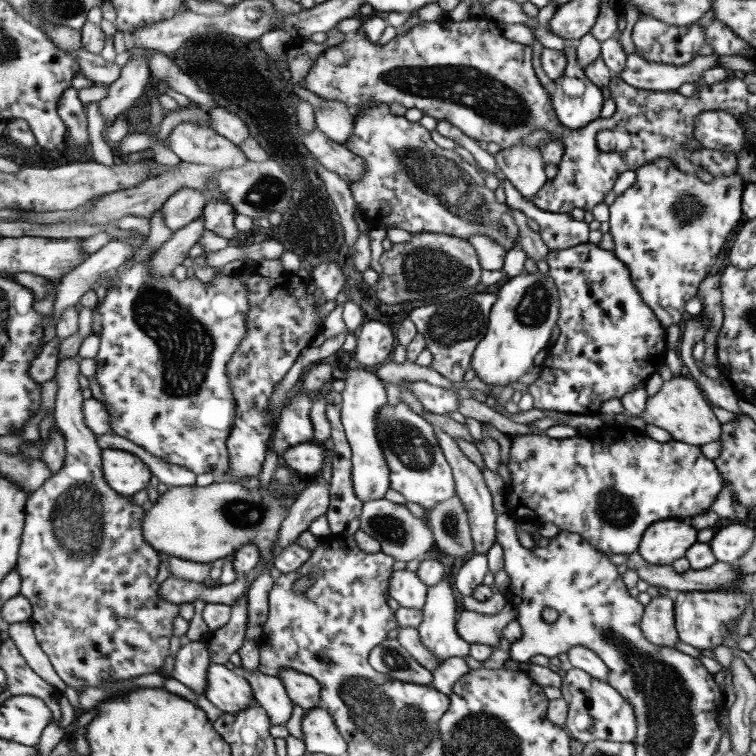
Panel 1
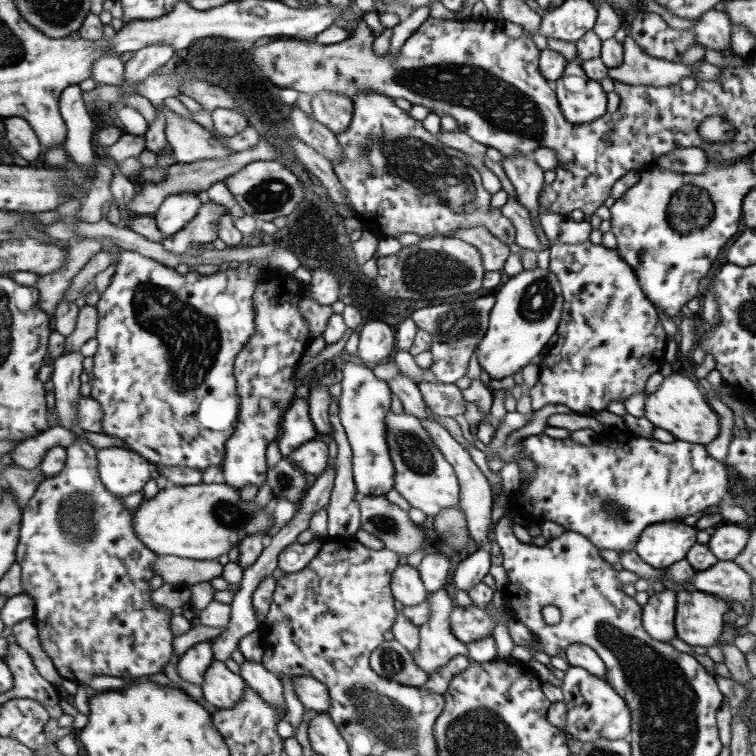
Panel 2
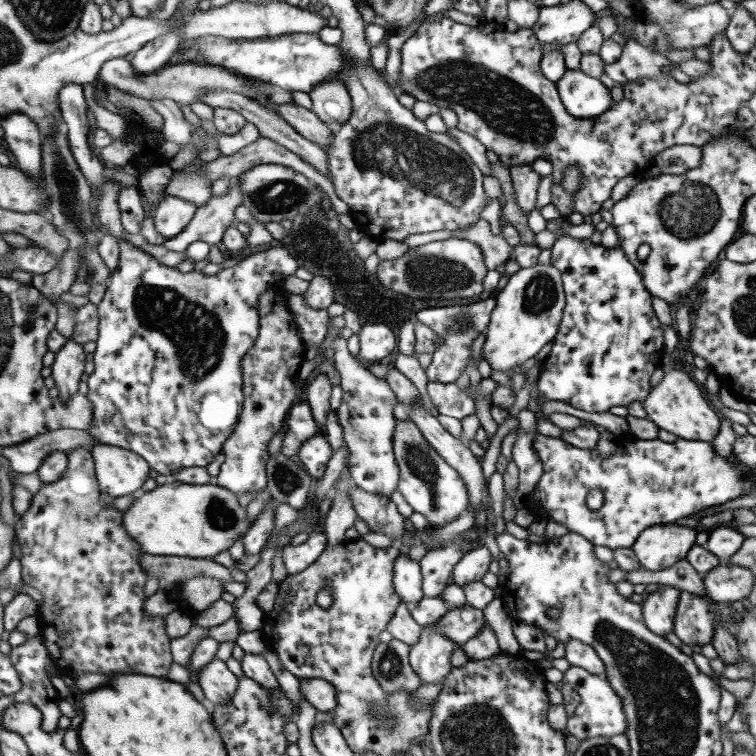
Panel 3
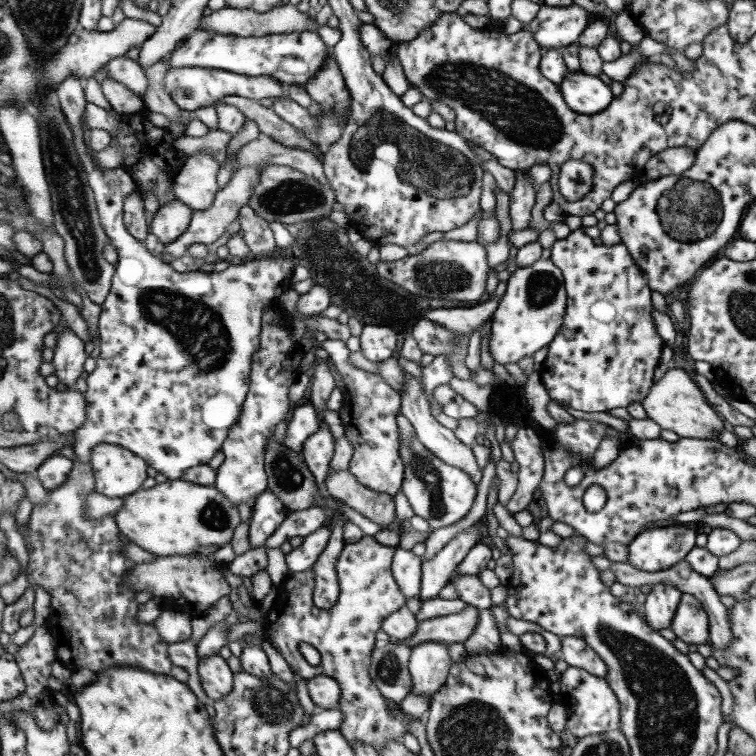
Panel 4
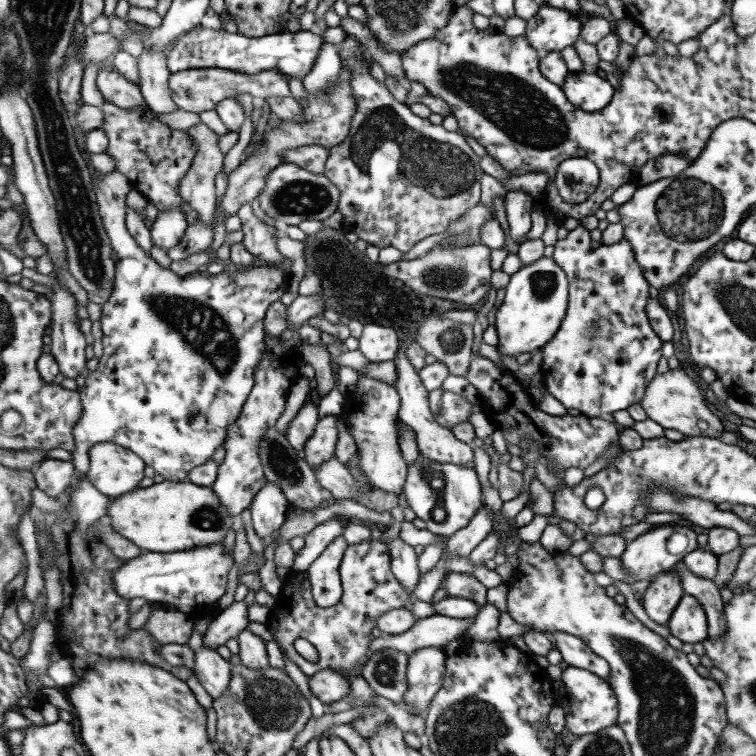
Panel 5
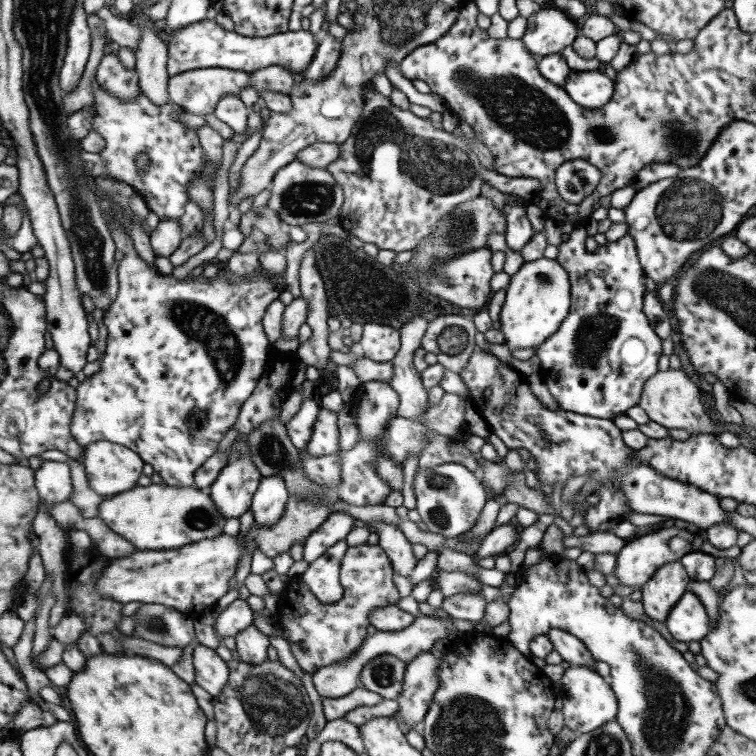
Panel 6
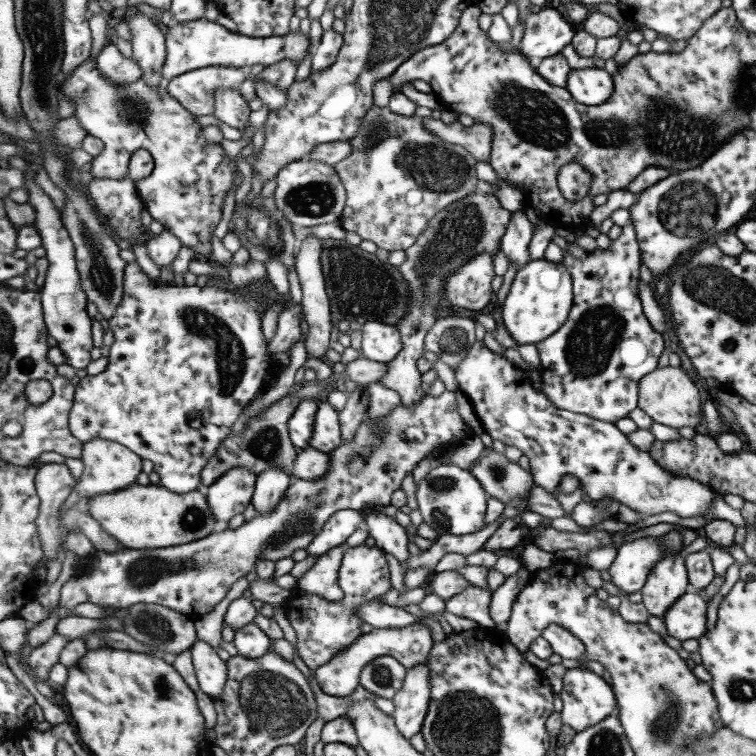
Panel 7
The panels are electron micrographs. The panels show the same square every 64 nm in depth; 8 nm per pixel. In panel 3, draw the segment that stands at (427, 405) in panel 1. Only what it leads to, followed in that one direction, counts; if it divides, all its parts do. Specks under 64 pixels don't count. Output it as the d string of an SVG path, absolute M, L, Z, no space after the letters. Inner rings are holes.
M427 382L427 404L439 414L453 416L457 420L475 414L473 400L457 384L433 384Z

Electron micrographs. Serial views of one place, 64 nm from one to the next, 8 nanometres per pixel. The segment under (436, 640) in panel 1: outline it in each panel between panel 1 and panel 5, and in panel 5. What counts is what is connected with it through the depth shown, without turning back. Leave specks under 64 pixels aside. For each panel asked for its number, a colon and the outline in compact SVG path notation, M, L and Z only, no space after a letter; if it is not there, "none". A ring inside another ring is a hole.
2: M439 588L427 596L429 600L429 618L419 626L419 644L417 652L411 654L411 660L421 668L421 672L433 674L439 666L443 668L453 656L465 656L467 648L451 632L451 612L453 598Z
3: M423 628L419 642L409 650L409 664L423 684L441 682L451 672L451 654L455 652L451 640L441 636L437 628Z
4: M437 642L415 646L409 656L409 674L413 680L411 694L433 696L449 676L449 668L451 658L447 646Z
5: M443 648L415 650L407 660L407 690L403 694L405 704L417 710L419 716L429 708L433 696L443 686L445 674L445 652Z

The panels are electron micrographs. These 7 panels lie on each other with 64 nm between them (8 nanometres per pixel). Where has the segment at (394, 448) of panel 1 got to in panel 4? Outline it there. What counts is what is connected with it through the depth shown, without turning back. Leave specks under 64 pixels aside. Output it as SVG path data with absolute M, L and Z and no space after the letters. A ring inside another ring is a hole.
M413 434L413 438L403 444L399 438L399 458L403 460L403 482L401 482L401 492L407 498L413 516L423 518L429 524L429 532L453 526L461 520L465 520L467 512L471 512L475 496L477 496L477 486L459 468L447 466L443 460L433 456Z

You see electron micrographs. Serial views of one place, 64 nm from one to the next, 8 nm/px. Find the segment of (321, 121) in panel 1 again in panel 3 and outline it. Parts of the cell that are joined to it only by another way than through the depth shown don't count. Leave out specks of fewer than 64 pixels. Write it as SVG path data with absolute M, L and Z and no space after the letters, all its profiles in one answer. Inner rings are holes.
M337 78L323 84L321 88L315 88L313 94L309 94L313 100L313 112L321 116L323 122L331 124L345 124L351 114L351 98L347 94L345 84L341 84Z

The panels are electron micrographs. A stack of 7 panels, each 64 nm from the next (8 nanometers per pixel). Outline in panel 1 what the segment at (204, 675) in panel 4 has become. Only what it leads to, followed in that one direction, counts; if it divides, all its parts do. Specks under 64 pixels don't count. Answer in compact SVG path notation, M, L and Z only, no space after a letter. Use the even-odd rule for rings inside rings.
M213 664L209 668L207 700L223 712L243 712L249 710L255 698L255 688L239 670L229 670L223 664Z

